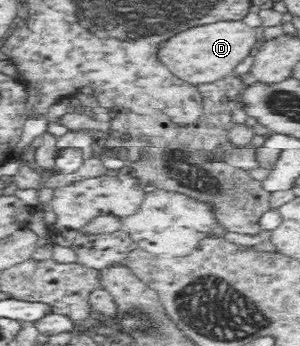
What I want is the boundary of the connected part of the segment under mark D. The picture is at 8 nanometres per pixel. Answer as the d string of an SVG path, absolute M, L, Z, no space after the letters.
M242 20L209 22L186 29L164 41L158 49L158 59L176 77L198 85L218 81L237 71L242 59L249 59L257 45L256 31Z

